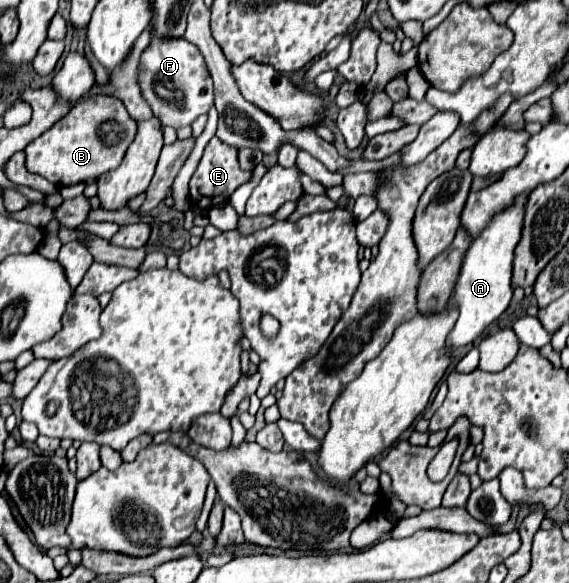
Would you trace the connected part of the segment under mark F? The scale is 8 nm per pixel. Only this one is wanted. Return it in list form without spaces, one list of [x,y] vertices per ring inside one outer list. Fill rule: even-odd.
[[[153,36],[151,46],[141,56],[141,82],[139,84],[153,114],[157,114],[165,126],[173,126],[173,128],[189,126],[193,120],[197,120],[201,114],[205,114],[213,106],[213,86],[211,86],[211,76],[207,74],[207,70],[203,70],[203,56],[185,38],[165,40],[165,38]]]

